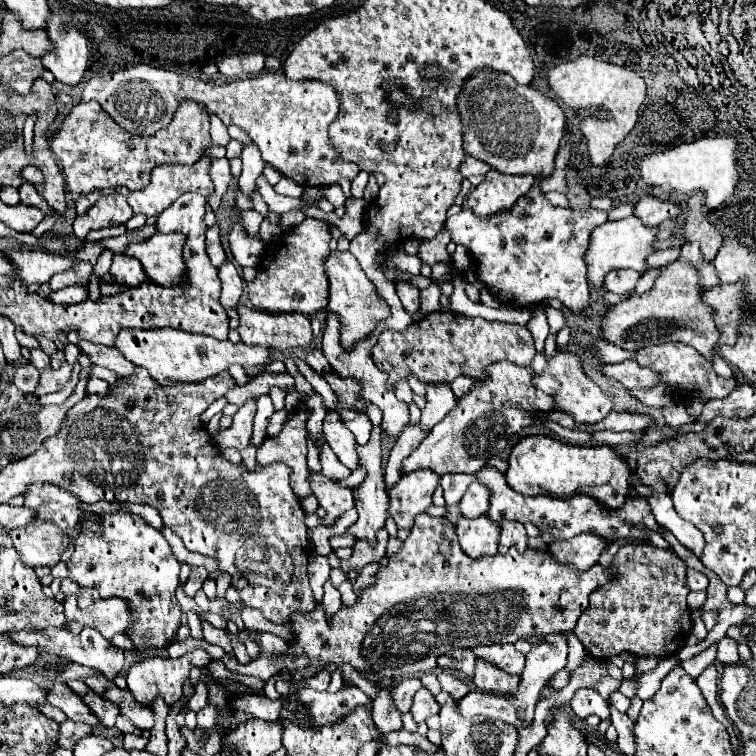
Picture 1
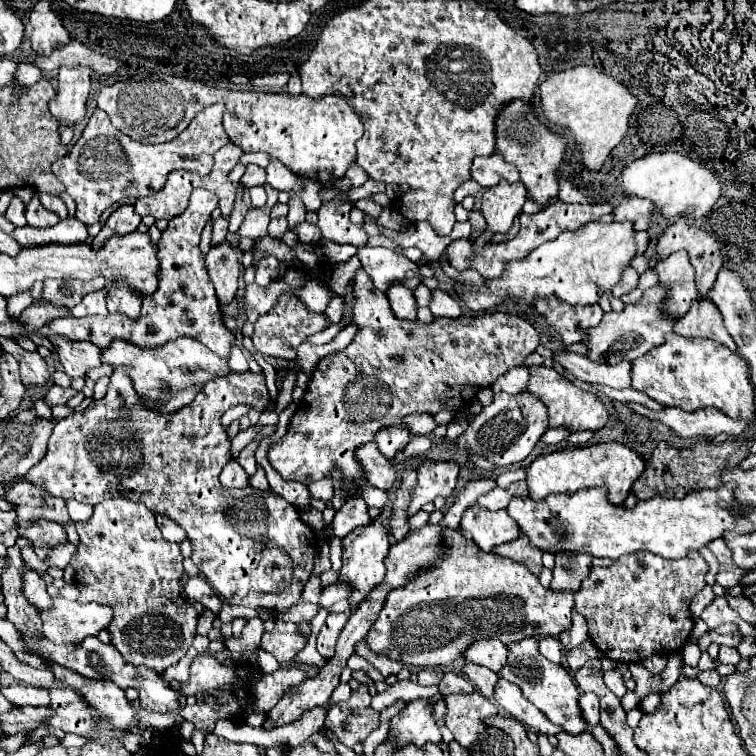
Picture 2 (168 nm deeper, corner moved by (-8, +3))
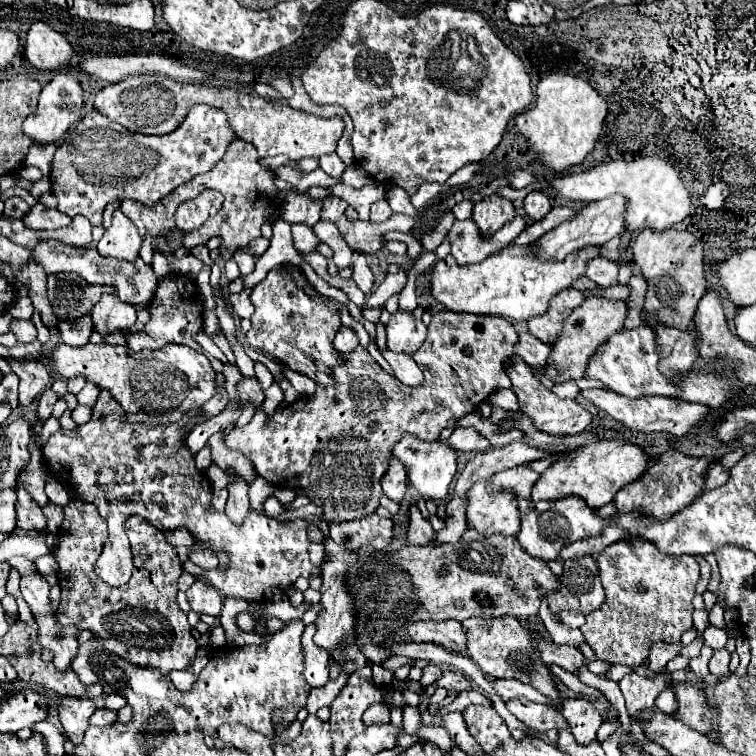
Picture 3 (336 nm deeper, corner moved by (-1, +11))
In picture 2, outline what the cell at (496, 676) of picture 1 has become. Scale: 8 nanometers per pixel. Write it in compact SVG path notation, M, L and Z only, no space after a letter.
M499 677L499 685L495 685L493 699L501 711L513 715L523 725L537 729L537 733L545 733L545 735L559 733L559 725L553 725L551 721L547 721L547 717L543 717L543 713L535 705L531 705L531 701L527 701L527 697L523 697L523 691L517 685L503 681L503 677Z

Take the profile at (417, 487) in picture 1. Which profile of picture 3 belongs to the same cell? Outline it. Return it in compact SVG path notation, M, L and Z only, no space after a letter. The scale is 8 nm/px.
M404 435L402 441L394 447L394 457L398 457L406 471L408 471L408 479L412 483L412 487L424 497L424 499L444 499L448 495L448 487L450 487L450 481L454 479L456 475L456 451L452 447L448 447L446 443L442 441L434 441L434 443L428 443L428 441L422 441L414 435Z

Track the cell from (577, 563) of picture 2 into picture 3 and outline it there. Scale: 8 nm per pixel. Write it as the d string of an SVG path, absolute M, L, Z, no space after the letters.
M562 587L560 593L548 595L546 599L548 599L548 607L550 607L550 611L552 611L552 615L554 615L556 621L560 621L560 617L558 617L560 611L576 611L580 607L580 603L576 601L576 597L572 597L572 593L566 587Z

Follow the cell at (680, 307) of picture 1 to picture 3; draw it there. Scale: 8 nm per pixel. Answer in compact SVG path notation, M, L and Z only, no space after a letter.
M590 297L584 303L580 303L572 315L568 317L568 321L564 321L564 329L560 331L560 337L554 341L552 345L552 353L548 355L546 361L546 375L554 381L554 383L564 383L568 379L580 379L584 375L584 369L590 361L590 357L594 355L594 351L606 343L606 339L620 331L626 319L626 309L624 309L624 301L610 301L610 299L596 299Z

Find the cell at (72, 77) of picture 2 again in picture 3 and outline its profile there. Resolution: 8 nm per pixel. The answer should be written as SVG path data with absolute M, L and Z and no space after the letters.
M54 73L54 79L40 93L36 113L32 117L24 119L24 125L22 125L24 135L28 135L40 147L56 143L70 129L70 125L74 125L80 119L82 103L84 103L82 87L76 81L76 77L70 73Z

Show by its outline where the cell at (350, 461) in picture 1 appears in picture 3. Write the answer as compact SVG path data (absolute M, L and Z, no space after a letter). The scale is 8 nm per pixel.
M398 459L390 461L390 469L382 479L382 489L384 489L384 495L396 503L404 499L406 489L408 489L408 475L406 475L404 465Z

